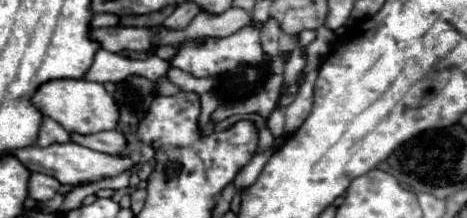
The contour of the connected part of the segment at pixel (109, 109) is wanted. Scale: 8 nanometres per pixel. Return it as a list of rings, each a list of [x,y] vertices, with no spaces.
[[[52,79],[44,85],[38,85],[32,95],[32,105],[42,115],[58,121],[68,133],[98,133],[106,129],[116,129],[118,107],[114,99],[106,93],[104,85],[92,83],[86,79]]]

